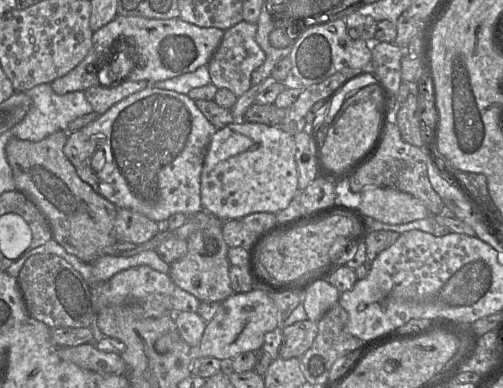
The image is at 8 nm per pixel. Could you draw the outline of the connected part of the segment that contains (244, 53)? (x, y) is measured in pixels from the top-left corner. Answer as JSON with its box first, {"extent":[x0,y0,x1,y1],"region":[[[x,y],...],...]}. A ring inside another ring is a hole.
{"extent":[207,21,266,97],"region":[[[241,21],[224,31],[223,38],[207,63],[211,83],[218,89],[228,89],[237,97],[251,85],[251,75],[265,61],[266,55],[256,42],[256,24]]]}

